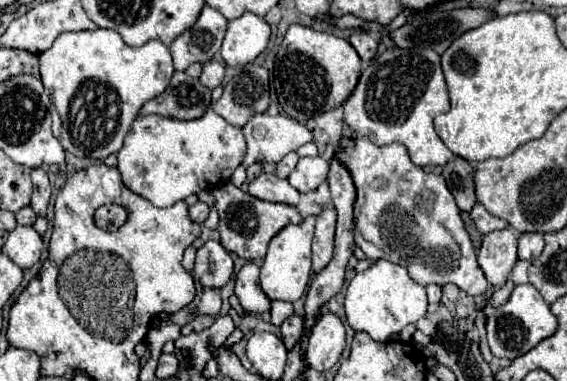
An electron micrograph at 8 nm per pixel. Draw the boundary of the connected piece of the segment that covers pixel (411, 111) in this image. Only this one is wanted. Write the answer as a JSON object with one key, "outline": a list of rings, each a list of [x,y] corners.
{"outline":[[[392,49],[374,57],[372,63],[362,71],[358,85],[350,99],[344,103],[344,121],[356,135],[368,137],[376,145],[402,143],[408,147],[412,163],[420,167],[436,167],[446,165],[454,159],[454,153],[442,143],[438,133],[434,131],[434,117],[438,113],[446,113],[450,109],[446,81],[440,69],[440,55],[432,49]]]}

